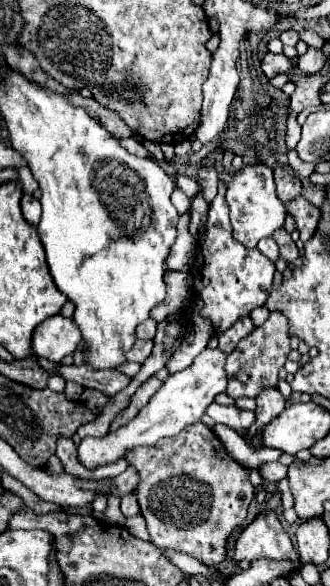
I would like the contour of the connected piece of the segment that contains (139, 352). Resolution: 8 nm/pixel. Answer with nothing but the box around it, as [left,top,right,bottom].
[125,340,153,364]

